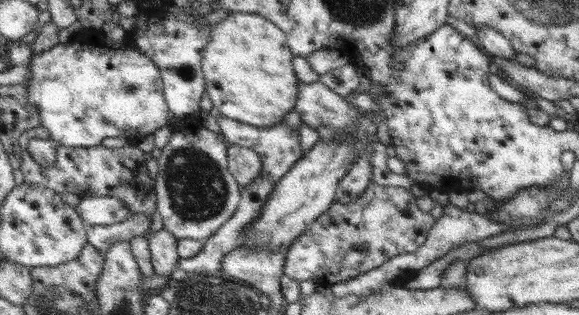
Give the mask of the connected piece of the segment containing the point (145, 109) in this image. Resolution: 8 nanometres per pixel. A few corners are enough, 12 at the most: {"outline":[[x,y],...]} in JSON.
{"outline":[[83,31],[33,53],[28,100],[56,149],[170,124],[160,66]]}

